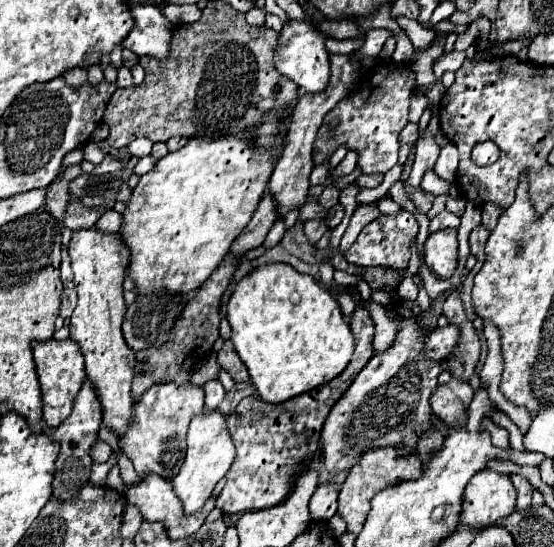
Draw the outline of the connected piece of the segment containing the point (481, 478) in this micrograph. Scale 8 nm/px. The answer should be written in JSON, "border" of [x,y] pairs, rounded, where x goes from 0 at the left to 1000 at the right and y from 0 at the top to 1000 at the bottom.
{"border":[[[870,859],[859,867],[841,896],[834,918],[834,954],[830,962],[877,962],[928,936],[931,896],[921,870]]]}

